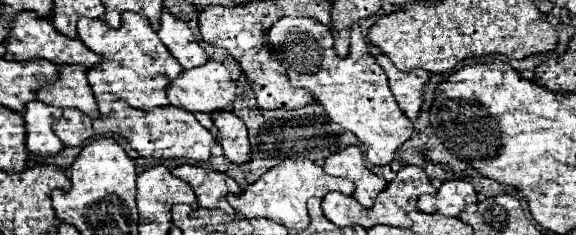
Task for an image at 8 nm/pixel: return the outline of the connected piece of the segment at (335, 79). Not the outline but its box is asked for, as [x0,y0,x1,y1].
[268,17,412,165]

